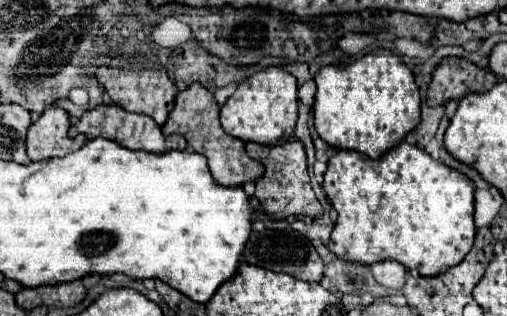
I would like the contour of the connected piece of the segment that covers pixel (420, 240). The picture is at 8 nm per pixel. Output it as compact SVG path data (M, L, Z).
M405 141L377 161L357 151L339 151L327 163L323 189L337 211L337 223L331 233L329 251L333 251L333 255L339 259L361 265L393 259L409 271L417 269L419 275L433 277L461 263L461 259L465 259L473 247L473 183L465 175L445 167L439 161L433 161L423 149Z

